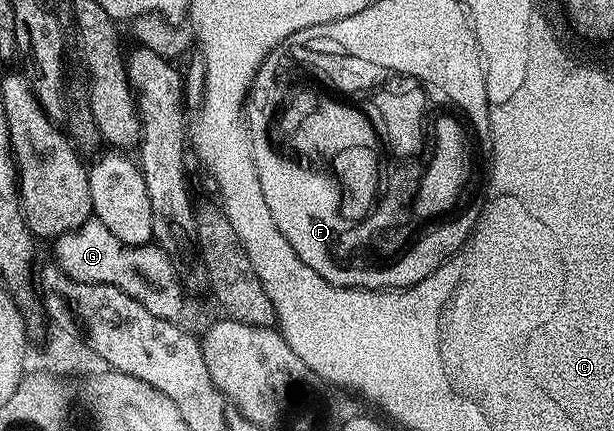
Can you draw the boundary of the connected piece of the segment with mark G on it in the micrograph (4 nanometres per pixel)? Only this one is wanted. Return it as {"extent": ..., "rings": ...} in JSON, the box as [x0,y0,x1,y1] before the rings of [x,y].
{"extent":[54,217,196,324],"rings":[[[95,217],[87,219],[77,231],[68,231],[54,240],[56,256],[54,262],[67,275],[79,283],[105,283],[117,287],[122,293],[137,299],[150,313],[162,317],[171,323],[183,324],[184,319],[196,315],[196,303],[188,299],[184,287],[180,284],[177,264],[170,256],[155,245],[126,245],[118,241],[106,225]]]}

